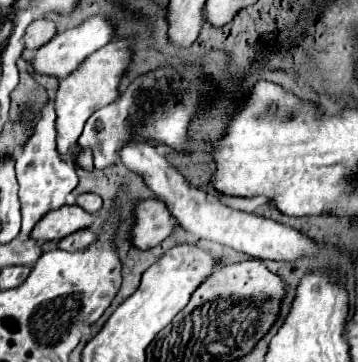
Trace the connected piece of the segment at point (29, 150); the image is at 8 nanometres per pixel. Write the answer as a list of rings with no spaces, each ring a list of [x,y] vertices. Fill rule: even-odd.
[[[53,100],[43,108],[43,116],[39,124],[35,126],[35,134],[29,138],[25,144],[23,152],[17,156],[17,182],[19,182],[19,200],[21,200],[21,216],[23,216],[23,226],[19,232],[21,240],[29,238],[31,228],[39,222],[43,214],[49,210],[55,210],[63,204],[69,202],[69,194],[77,186],[77,174],[71,162],[63,160],[59,152],[55,152],[55,110],[53,110]]]

